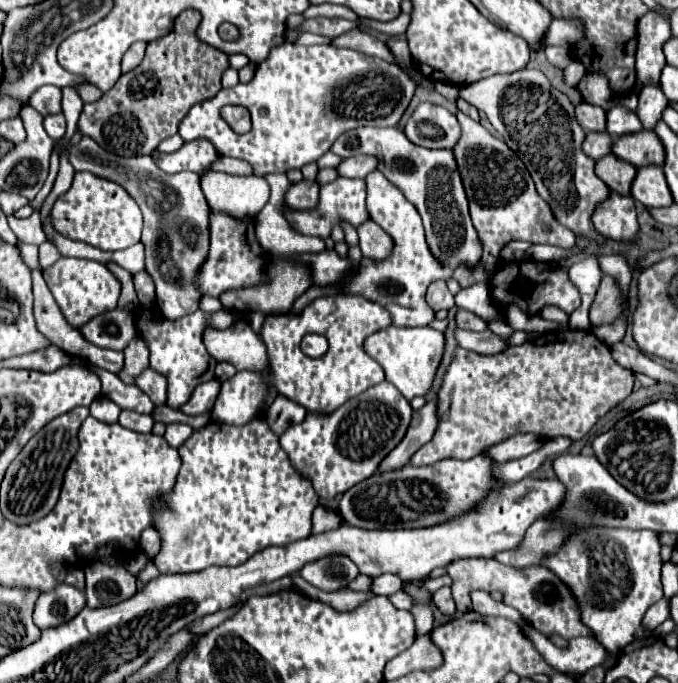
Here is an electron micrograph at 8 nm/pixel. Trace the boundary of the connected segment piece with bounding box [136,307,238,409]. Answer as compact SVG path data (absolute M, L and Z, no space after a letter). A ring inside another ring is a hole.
M142 307L142 313L138 313L138 317L136 317L136 331L144 339L148 351L150 351L150 369L158 371L168 381L168 393L166 393L168 407L180 409L184 403L188 403L192 391L198 384L214 378L213 374L215 374L218 361L208 353L208 349L203 343L202 334L206 329L226 329L228 325L234 323L236 317L238 317L238 313L228 311L228 309L220 309L214 313L198 309L192 315L170 321L156 307ZM176 375L180 375L180 379L176 379Z

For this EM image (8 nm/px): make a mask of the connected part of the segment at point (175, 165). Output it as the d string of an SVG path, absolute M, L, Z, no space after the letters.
M194 139L184 143L174 153L160 153L158 149L152 151L154 163L166 173L180 173L180 171L206 171L216 159L216 147L208 139Z

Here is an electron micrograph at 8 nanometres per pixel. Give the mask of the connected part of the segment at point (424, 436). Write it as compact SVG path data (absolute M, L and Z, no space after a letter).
M436 401L426 403L422 409L414 411L412 423L410 423L404 439L396 445L396 451L392 451L392 455L388 455L388 459L384 459L384 463L380 463L378 473L386 473L386 471L408 465L412 455L424 443L428 443L432 439L434 429L436 429Z

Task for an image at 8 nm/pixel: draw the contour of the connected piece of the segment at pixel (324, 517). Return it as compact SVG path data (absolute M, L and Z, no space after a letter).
M318 505L318 507L314 509L314 515L312 515L312 531L314 531L314 533L332 531L332 529L338 529L340 525L344 525L344 519L340 517L338 511L326 509L326 507L322 507L322 505Z

